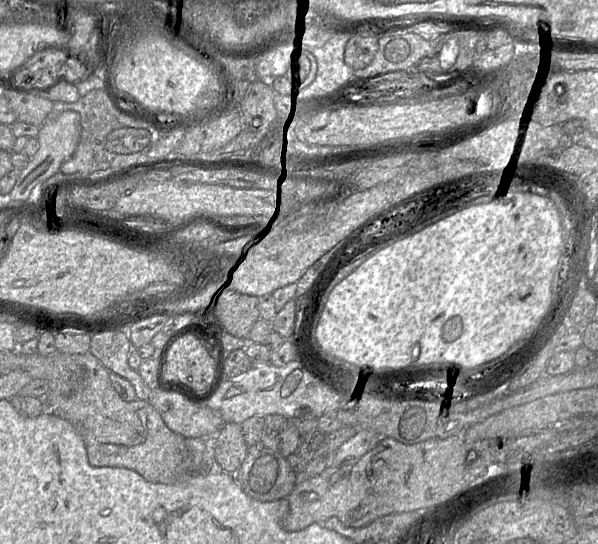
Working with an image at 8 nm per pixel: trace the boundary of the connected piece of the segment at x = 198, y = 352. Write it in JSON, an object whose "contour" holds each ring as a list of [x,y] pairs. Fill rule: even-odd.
{"contour":[[[187,333],[171,346],[164,377],[180,380],[202,392],[216,381],[220,367],[220,361],[205,339],[196,333]]]}

